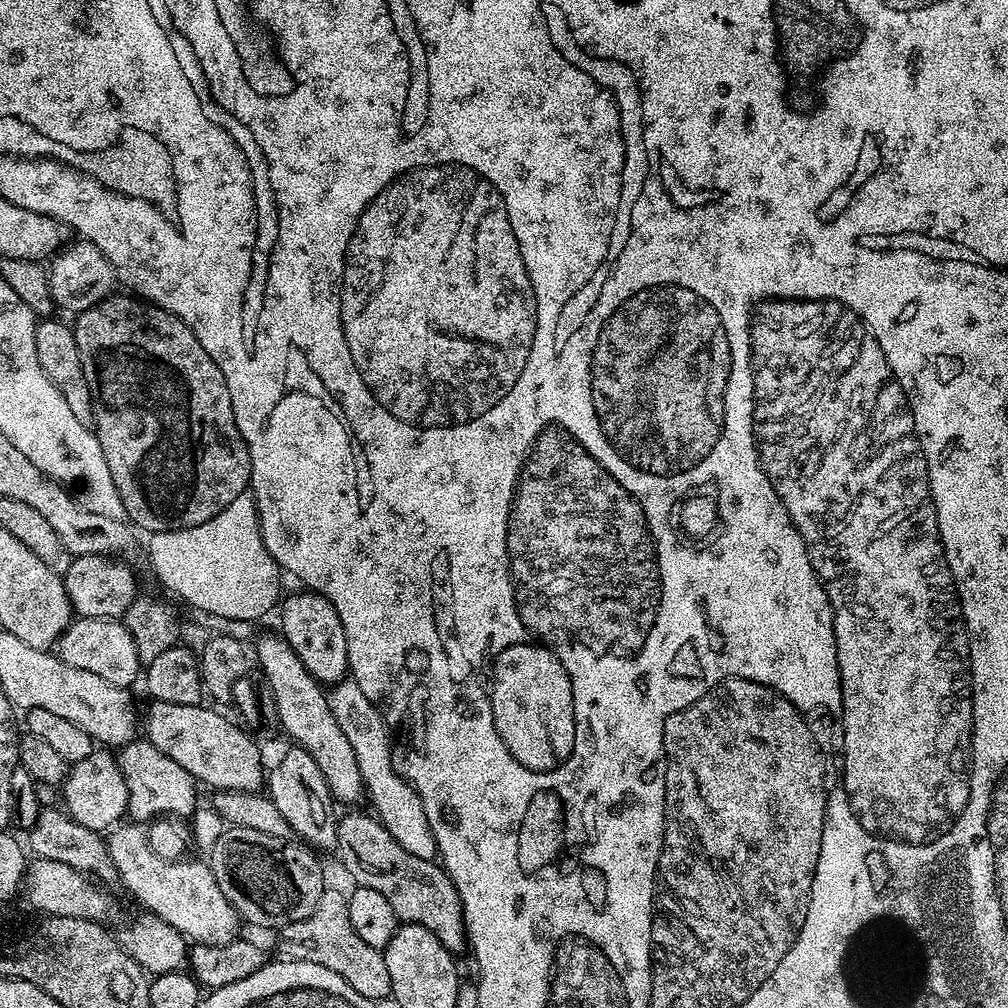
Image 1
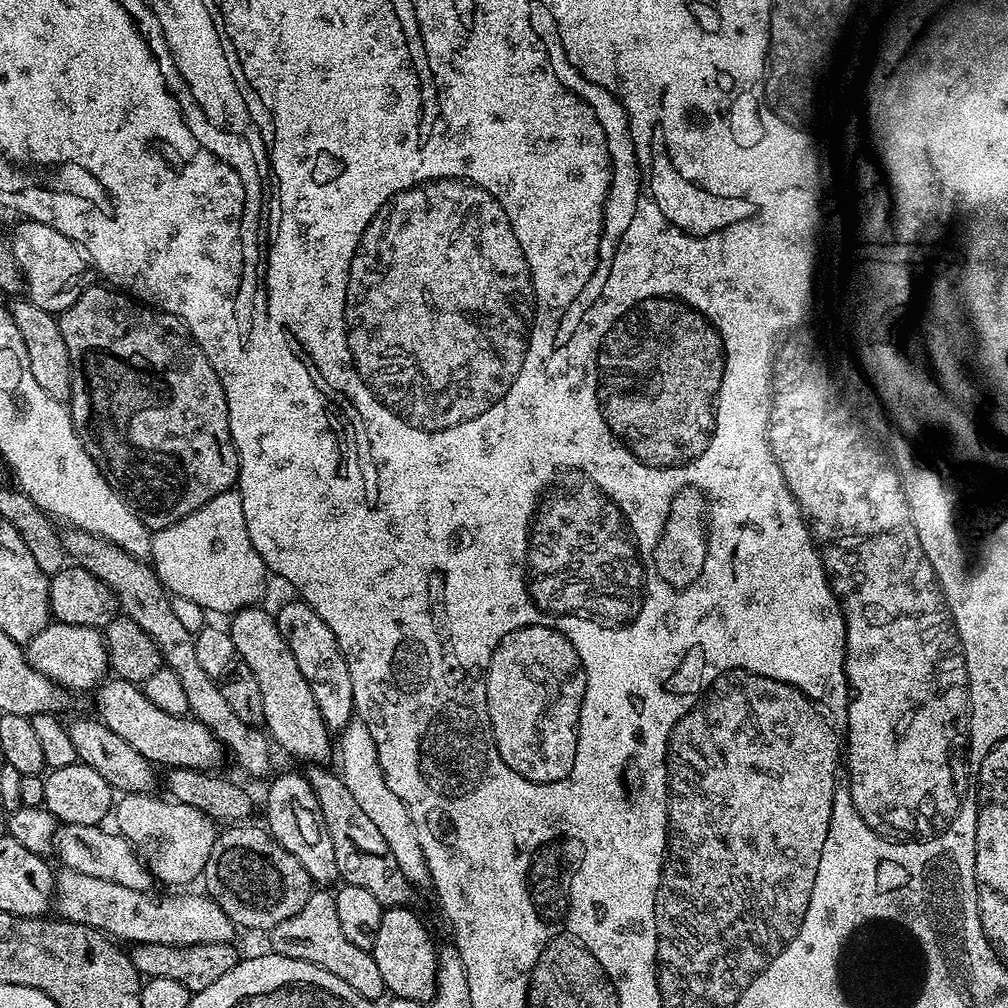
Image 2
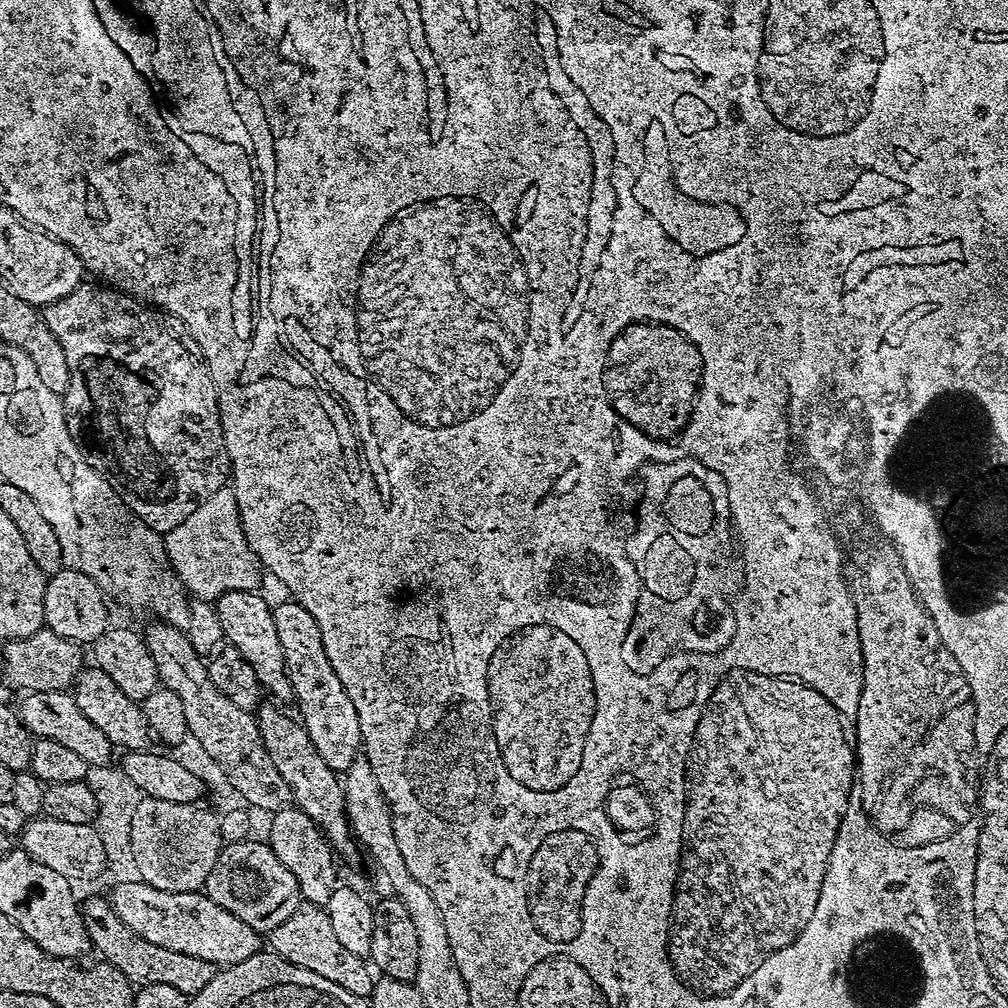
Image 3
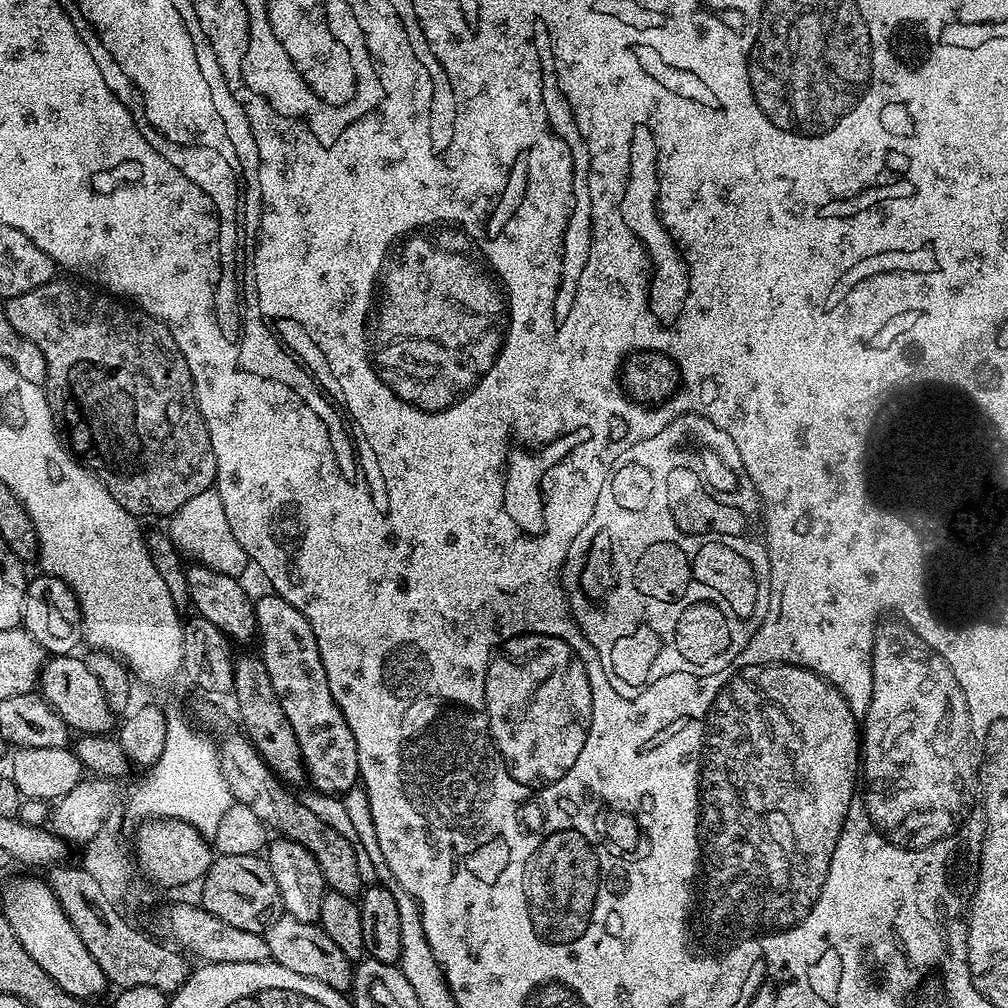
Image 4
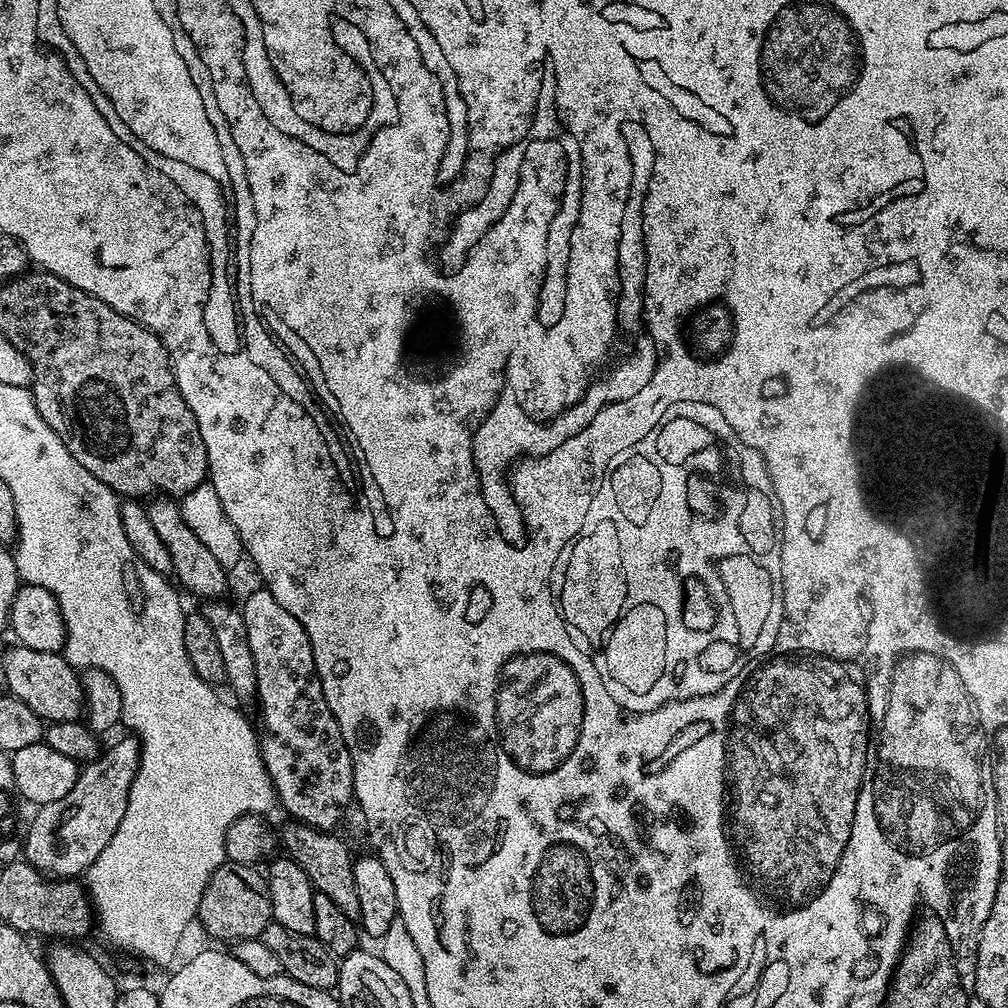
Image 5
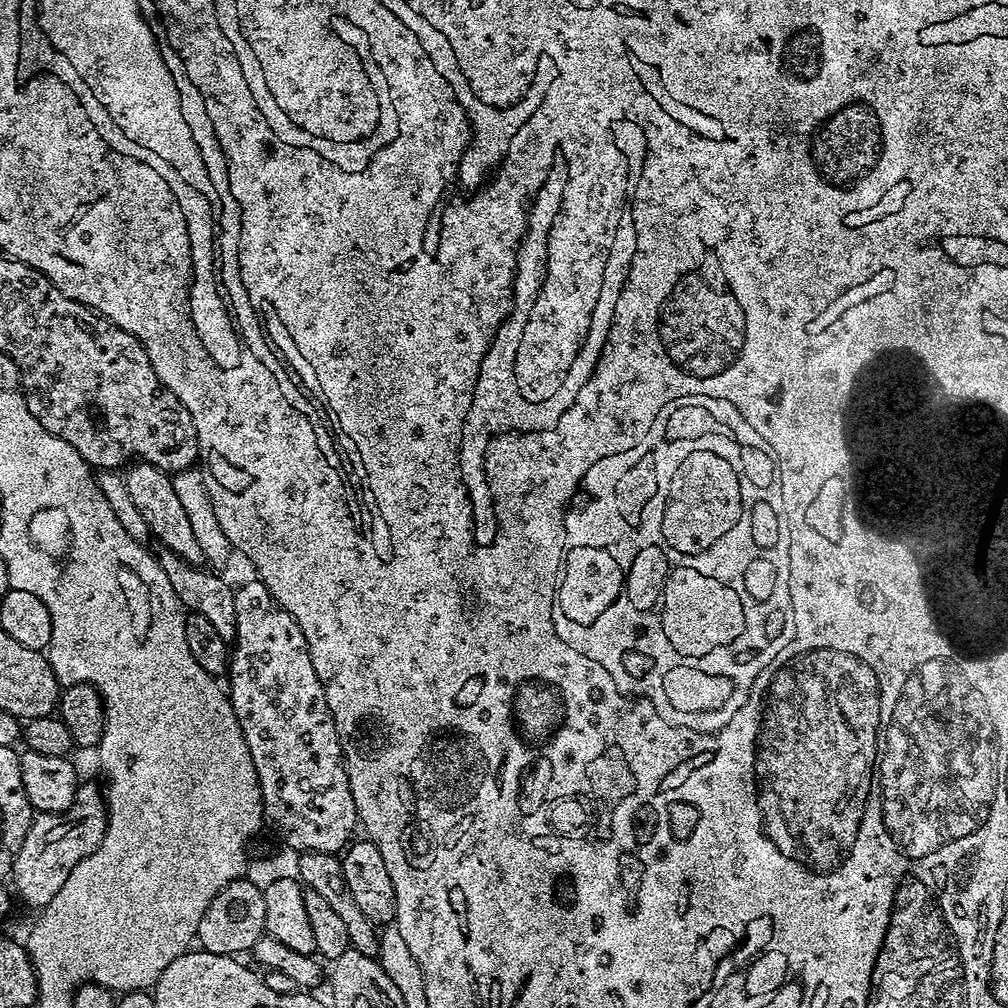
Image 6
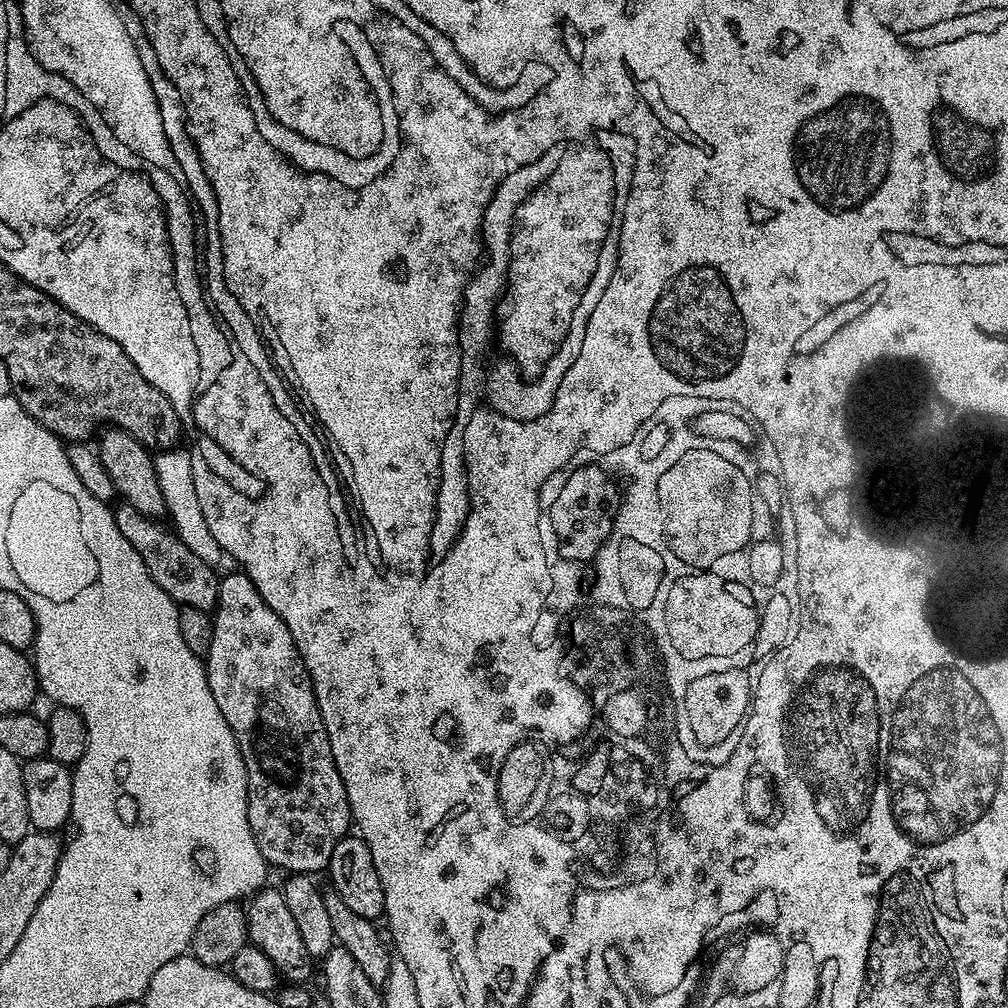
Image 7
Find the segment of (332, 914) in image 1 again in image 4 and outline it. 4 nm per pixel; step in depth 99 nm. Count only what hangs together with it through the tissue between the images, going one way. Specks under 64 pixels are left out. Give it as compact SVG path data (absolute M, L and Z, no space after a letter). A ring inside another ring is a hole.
M281 914L272 925L263 931L269 947L269 954L275 963L286 966L286 970L294 970L294 974L302 974L302 978L314 978L314 982L322 982L334 990L345 994L352 991L353 961L338 950L337 944L320 928L319 923L298 922L298 918Z

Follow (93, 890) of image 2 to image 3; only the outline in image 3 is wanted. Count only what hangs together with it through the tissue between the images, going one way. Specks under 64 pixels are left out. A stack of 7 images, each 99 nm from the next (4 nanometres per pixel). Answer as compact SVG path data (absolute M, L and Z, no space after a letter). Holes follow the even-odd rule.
M131 878L113 886L110 905L117 918L146 942L182 954L192 954L217 966L245 961L262 948L261 933L228 910L223 910L201 891L170 893Z

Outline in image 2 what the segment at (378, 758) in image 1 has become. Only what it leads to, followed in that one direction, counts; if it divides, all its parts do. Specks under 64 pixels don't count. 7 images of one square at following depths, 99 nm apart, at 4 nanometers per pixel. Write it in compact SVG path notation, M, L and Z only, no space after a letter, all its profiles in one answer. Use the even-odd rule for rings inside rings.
M353 718L338 736L338 760L340 756L340 768L338 774L346 782L346 790L358 802L358 807L378 826L382 838L386 838L386 846L390 846L390 854L394 854L394 862L398 870L409 880L416 882L418 878L427 877L428 867L424 856L420 853L420 847L414 834L414 826L402 798L397 798L394 790L386 786L386 780L382 778L378 760L376 758L376 743L370 738L370 730L358 718Z

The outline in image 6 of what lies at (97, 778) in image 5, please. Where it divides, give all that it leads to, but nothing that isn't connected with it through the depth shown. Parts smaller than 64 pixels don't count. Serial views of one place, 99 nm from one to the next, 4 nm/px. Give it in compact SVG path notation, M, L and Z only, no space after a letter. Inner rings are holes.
M81 783L76 789L76 801L67 810L42 812L33 819L22 846L12 858L11 887L20 891L21 898L33 910L45 908L70 876L70 870L98 848L107 825L105 793L92 784Z

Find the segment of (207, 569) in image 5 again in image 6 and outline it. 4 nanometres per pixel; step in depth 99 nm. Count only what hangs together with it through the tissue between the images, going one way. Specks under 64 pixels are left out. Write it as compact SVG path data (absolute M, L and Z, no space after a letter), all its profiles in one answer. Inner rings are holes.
M132 462L127 465L123 477L126 490L130 492L130 502L134 502L135 509L142 514L151 535L155 539L160 539L159 543L163 547L178 554L178 558L197 566L203 565L205 559L202 548L198 546L197 539L194 538L193 531L189 528L189 519L182 510L182 504L178 502L178 496L174 494L172 476L161 468L155 468L153 464Z

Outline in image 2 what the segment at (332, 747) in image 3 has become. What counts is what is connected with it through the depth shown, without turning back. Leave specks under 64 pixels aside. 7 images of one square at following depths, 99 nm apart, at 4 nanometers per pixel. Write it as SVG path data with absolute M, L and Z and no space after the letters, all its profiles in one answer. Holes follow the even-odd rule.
M292 598L289 604L275 609L274 615L282 638L286 638L286 646L290 646L290 654L294 654L294 662L298 662L298 670L302 670L302 678L310 682L310 691L322 714L322 722L326 722L328 731L333 734L343 732L354 718L354 686L334 634L330 634L330 628L318 618L318 614L314 614L312 607L299 598Z

